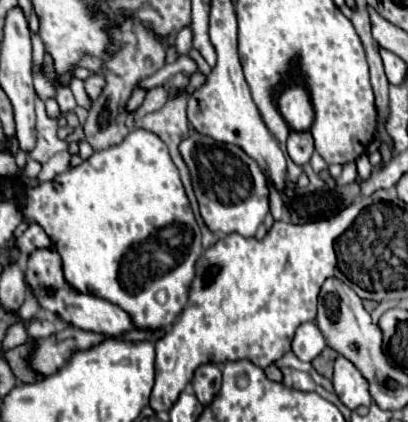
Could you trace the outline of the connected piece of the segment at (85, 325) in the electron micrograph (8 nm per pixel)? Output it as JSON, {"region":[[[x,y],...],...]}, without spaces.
{"region":[[[47,247],[47,249],[35,249],[25,265],[25,281],[29,291],[35,295],[37,303],[41,305],[41,309],[51,311],[53,315],[57,315],[63,323],[79,327],[83,331],[93,331],[93,333],[101,333],[101,335],[121,335],[127,333],[129,329],[133,329],[133,323],[129,319],[129,315],[119,309],[117,305],[99,299],[95,295],[89,293],[79,293],[75,291],[63,275],[61,269],[61,257],[55,249]]]}

